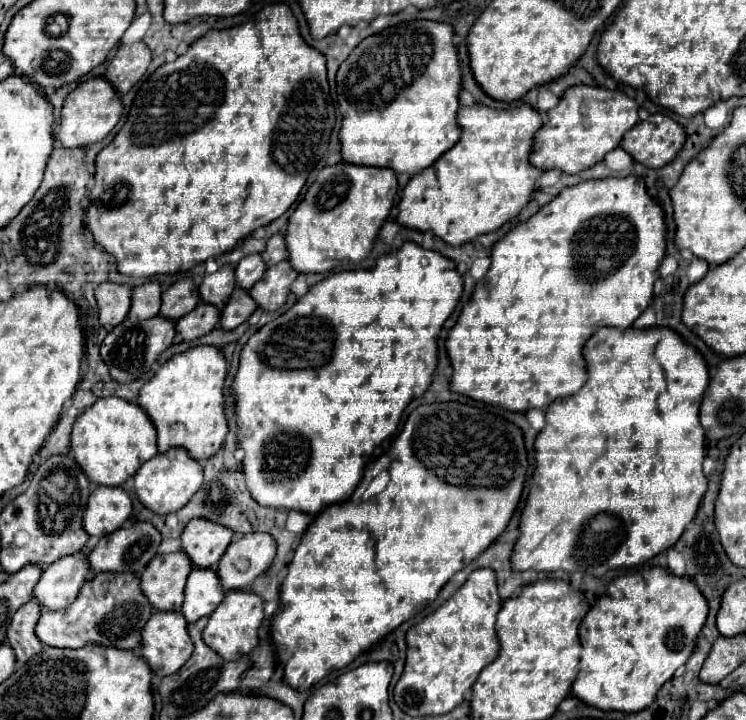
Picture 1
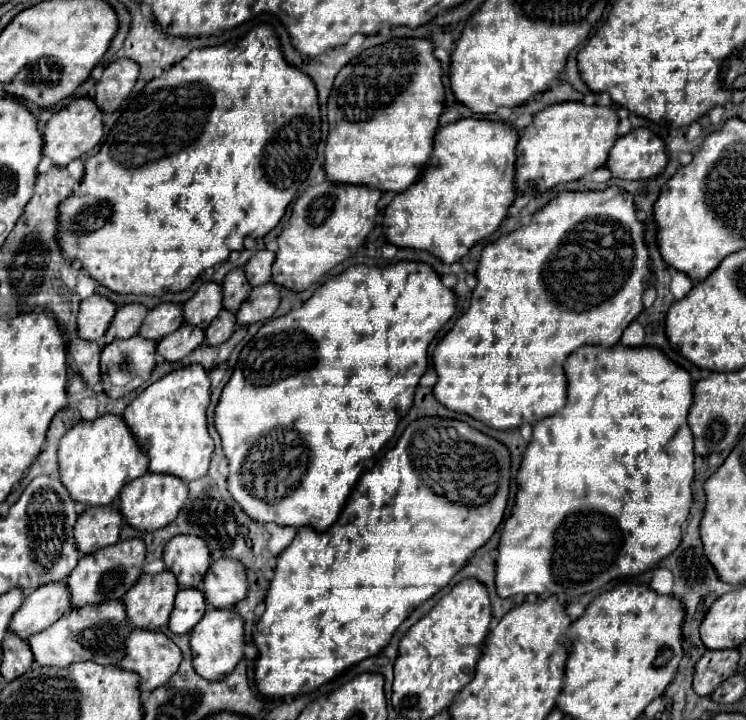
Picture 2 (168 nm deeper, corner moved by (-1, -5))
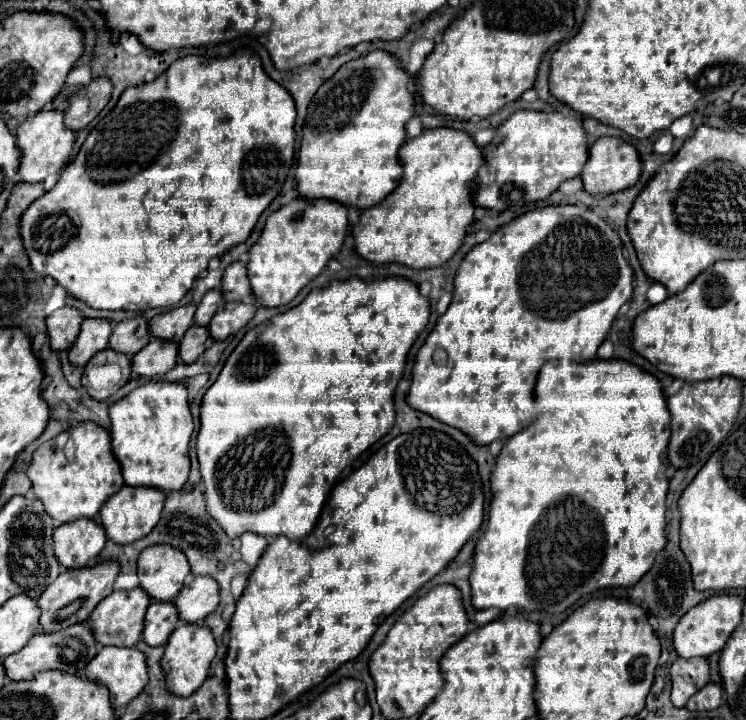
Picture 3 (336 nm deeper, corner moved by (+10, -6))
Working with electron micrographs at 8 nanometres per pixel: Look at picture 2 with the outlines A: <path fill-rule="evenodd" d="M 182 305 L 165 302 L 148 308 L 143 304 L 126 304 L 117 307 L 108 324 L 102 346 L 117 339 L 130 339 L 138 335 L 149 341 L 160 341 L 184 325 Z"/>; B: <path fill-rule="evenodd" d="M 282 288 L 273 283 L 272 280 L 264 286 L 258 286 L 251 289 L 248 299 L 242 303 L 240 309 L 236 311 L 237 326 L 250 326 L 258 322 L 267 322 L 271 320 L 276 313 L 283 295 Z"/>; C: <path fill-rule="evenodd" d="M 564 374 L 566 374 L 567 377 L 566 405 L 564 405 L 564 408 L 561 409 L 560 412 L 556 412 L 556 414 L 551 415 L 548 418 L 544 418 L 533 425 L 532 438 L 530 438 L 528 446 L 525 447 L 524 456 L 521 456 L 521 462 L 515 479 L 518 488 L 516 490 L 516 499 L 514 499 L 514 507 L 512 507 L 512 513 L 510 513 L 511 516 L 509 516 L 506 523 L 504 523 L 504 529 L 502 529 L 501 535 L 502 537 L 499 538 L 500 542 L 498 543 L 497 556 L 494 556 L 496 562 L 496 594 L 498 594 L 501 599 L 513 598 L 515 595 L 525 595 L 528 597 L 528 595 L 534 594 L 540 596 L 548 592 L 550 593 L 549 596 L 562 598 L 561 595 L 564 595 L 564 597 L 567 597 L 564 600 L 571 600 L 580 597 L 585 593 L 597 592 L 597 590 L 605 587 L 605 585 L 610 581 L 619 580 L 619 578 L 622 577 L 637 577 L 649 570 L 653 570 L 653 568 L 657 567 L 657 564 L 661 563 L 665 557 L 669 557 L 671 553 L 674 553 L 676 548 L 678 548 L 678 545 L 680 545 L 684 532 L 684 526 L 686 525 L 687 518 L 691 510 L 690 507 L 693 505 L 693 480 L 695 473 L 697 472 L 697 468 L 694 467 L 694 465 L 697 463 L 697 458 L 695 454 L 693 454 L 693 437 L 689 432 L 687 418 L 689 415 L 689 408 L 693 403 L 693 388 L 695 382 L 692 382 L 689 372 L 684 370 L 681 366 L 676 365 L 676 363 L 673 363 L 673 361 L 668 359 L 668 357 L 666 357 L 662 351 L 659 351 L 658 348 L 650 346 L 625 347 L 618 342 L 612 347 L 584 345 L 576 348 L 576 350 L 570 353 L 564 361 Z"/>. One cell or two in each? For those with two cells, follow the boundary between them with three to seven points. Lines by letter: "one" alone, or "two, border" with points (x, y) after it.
A: two, border (150, 308), (140, 323), (136, 331), (137, 334)
B: one
C: one

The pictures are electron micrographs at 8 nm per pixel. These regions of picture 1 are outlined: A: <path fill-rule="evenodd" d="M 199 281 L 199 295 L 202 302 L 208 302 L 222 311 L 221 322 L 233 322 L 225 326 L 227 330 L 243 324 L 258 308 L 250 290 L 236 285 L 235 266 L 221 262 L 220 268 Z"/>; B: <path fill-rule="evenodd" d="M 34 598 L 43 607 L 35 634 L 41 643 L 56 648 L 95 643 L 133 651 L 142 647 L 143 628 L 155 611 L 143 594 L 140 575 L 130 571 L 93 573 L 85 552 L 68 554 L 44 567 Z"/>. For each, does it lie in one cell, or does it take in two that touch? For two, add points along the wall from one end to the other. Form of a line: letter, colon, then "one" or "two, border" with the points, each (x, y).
A: two, border (236, 285), (230, 294), (230, 298), (221, 310)
B: two, border (93, 573), (82, 584), (77, 596), (68, 605), (59, 609), (43, 609)

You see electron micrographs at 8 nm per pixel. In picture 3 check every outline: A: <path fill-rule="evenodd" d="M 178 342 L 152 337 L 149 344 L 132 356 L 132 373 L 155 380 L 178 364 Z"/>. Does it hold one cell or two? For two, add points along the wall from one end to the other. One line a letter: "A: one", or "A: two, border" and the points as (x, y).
A: one

